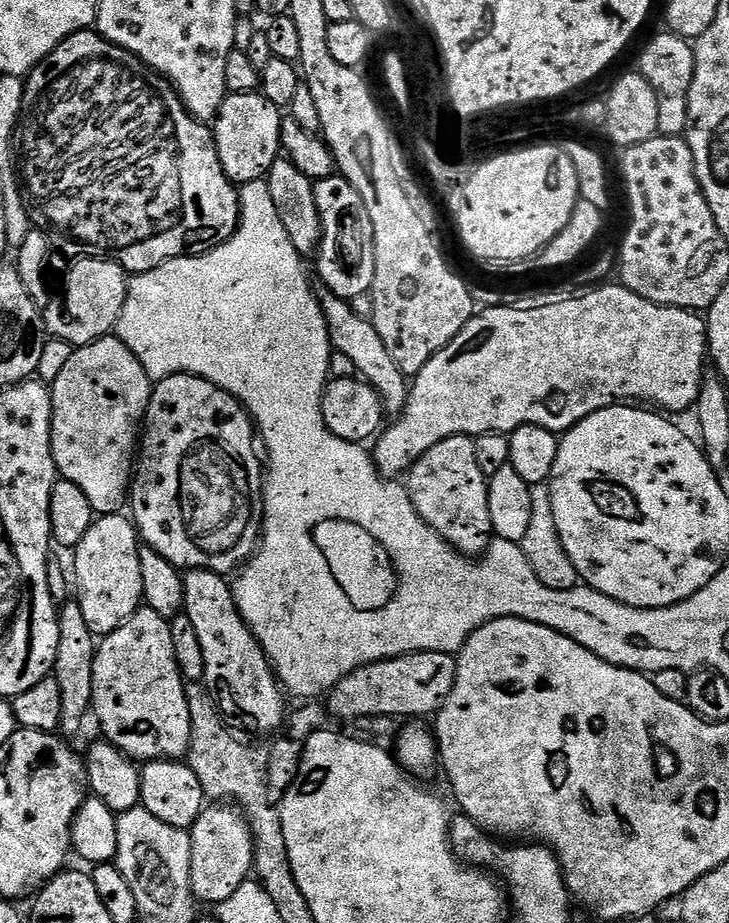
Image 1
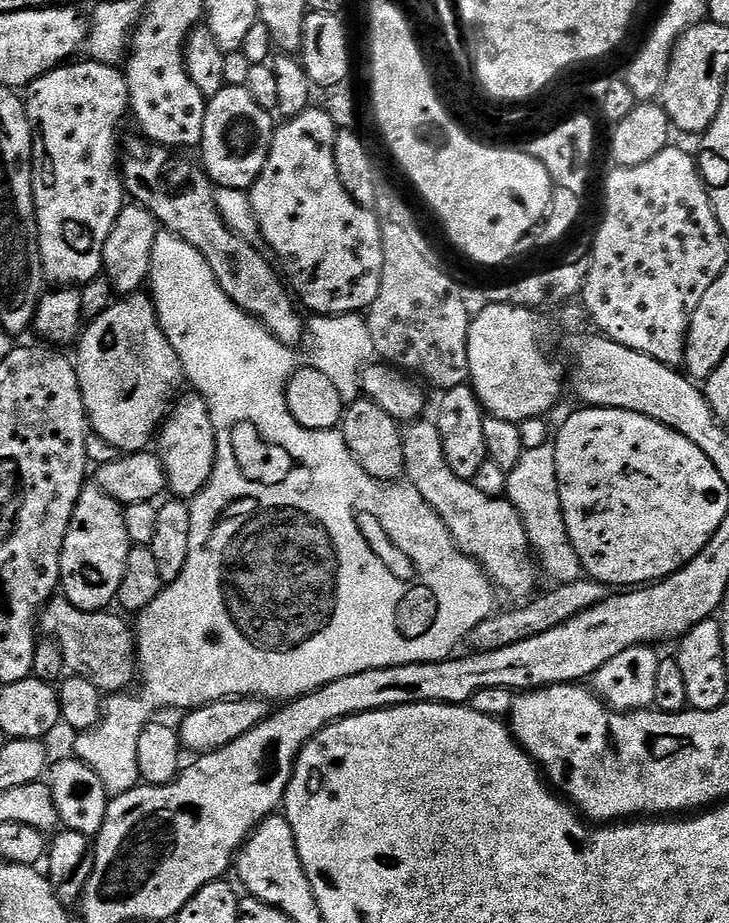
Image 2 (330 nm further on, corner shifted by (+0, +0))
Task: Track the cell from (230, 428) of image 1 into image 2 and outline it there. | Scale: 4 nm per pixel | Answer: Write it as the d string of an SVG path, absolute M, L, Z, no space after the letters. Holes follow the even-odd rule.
M199 394L181 395L168 413L158 436L158 455L164 462L168 476L167 491L176 498L191 498L208 484L216 461L216 427L212 424L212 412Z

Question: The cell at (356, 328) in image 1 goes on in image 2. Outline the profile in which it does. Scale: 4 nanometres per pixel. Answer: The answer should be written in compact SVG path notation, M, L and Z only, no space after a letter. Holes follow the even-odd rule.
M431 419L413 420L403 433L402 454L407 483L416 488L418 494L422 494L422 498L440 515L460 551L484 569L503 595L505 592L513 596L516 602L531 597L537 591L536 583L542 580L542 572L516 507L506 498L486 498L486 494L475 488L472 481L458 478L458 474L450 470L442 450L442 434Z

